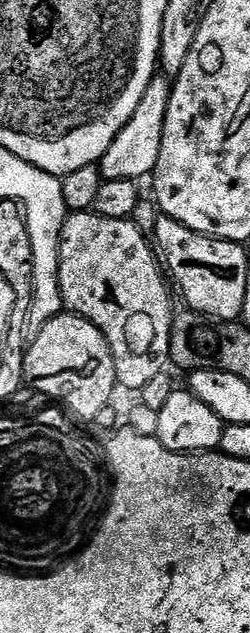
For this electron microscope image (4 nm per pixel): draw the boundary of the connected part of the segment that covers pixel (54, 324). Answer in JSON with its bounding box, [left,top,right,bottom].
[22,313,118,419]

